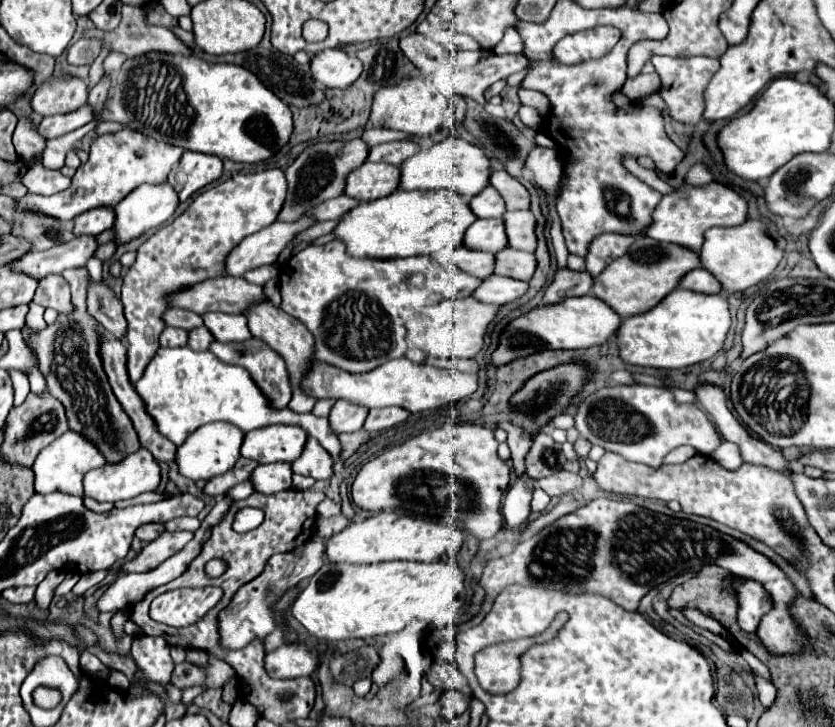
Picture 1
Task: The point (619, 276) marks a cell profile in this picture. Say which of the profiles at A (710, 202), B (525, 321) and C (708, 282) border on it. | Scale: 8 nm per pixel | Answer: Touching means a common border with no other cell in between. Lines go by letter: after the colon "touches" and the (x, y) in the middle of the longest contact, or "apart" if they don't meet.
A: touches (671, 242)
B: touches (607, 304)
C: touches (684, 274)

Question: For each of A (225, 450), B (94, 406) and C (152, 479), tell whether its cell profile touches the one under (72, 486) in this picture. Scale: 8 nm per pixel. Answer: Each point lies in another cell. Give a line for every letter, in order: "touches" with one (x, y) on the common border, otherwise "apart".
A: apart
B: touches (90, 442)
C: touches (85, 474)

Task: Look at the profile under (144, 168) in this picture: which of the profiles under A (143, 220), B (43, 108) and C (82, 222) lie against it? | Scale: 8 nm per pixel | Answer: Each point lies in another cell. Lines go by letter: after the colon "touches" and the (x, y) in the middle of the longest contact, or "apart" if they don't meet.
A: touches (139, 186)
B: apart
C: touches (89, 210)

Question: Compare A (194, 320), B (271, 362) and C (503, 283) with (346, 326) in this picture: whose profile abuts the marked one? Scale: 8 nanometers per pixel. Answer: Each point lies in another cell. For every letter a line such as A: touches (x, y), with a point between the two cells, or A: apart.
A: apart
B: apart
C: touches (475, 288)

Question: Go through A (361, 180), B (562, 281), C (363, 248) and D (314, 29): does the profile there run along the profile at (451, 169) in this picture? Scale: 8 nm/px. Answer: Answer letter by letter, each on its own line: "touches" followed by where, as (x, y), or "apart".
A: touches (399, 176)
B: apart
C: touches (432, 189)
D: apart

